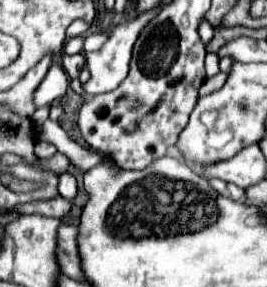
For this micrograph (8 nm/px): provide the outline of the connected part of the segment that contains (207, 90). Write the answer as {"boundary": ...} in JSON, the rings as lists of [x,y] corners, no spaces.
{"boundary":[[[219,72],[217,76],[213,76],[213,78],[207,78],[205,82],[203,82],[203,86],[201,86],[201,90],[199,90],[199,94],[203,96],[203,94],[211,94],[211,92],[215,92],[215,90],[219,90],[223,84],[225,84],[225,80],[227,80],[227,76],[229,76],[229,72]]]}

